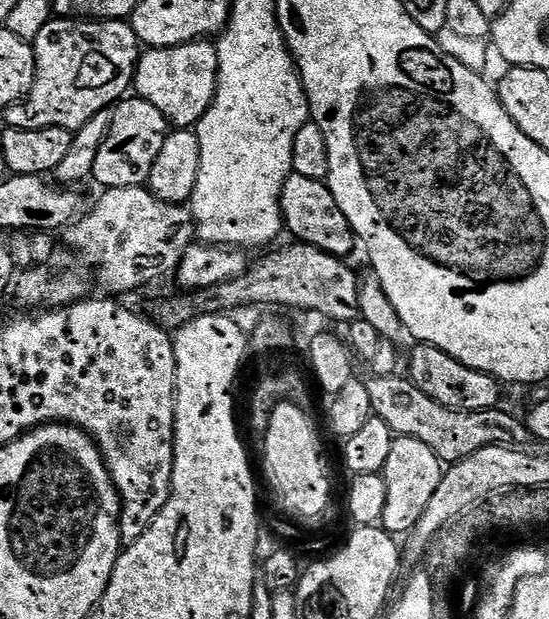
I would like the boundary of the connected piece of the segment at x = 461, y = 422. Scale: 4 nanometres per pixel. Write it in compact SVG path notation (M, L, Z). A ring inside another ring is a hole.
M405 375L374 376L366 380L368 398L372 398L372 410L394 431L395 437L411 436L432 450L447 465L476 454L476 450L495 443L494 432L506 432L510 420L502 410L488 412L453 412L451 408L432 402L424 390L420 390Z

